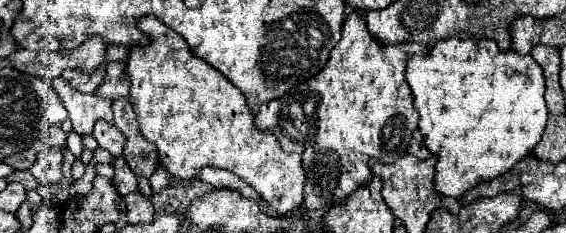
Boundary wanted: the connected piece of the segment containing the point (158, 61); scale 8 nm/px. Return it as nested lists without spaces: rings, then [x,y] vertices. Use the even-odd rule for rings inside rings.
[[[143,16],[139,20],[139,28],[151,36],[151,44],[131,48],[125,68],[125,74],[131,80],[129,102],[133,104],[133,110],[137,114],[141,134],[147,140],[155,142],[159,160],[171,172],[171,176],[175,176],[177,180],[187,180],[195,178],[199,174],[199,168],[203,166],[227,168],[229,172],[239,174],[249,186],[253,186],[261,194],[261,198],[279,214],[287,214],[301,206],[305,188],[305,170],[301,156],[285,154],[273,132],[257,128],[255,112],[247,106],[243,92],[199,56],[189,58],[189,54],[193,52],[189,50],[185,38],[157,18]]]

